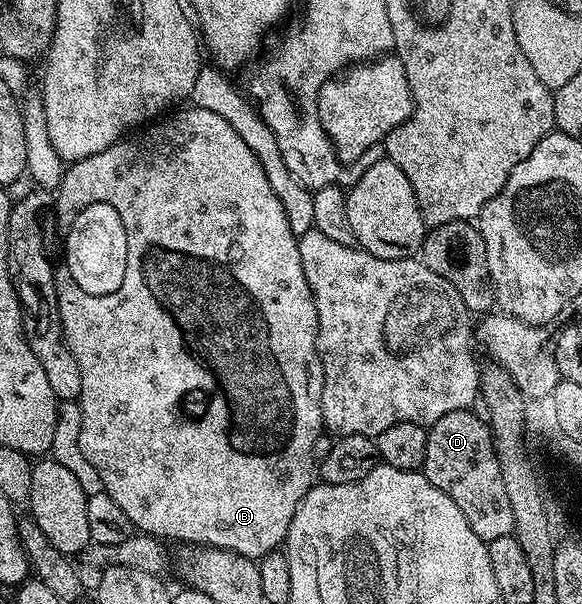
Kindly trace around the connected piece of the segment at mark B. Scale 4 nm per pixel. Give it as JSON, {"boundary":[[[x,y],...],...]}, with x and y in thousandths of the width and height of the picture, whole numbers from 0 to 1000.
{"boundary":[[[302,179],[278,197],[261,199],[251,210],[180,243],[180,250],[124,267],[110,278],[91,333],[91,353],[101,358],[103,374],[122,373],[137,349],[155,339],[194,343],[194,349],[208,356],[208,371],[215,374],[222,422],[215,435],[215,462],[208,462],[208,469],[180,488],[153,488],[153,482],[139,482],[125,455],[119,455],[113,435],[103,437],[95,447],[98,502],[108,560],[119,581],[125,581],[125,594],[132,594],[132,609],[139,613],[139,654],[134,661],[139,674],[139,748],[153,767],[160,767],[160,780],[174,786],[177,815],[192,823],[215,853],[222,853],[241,884],[275,892],[290,889],[308,896],[301,899],[323,902],[364,902],[369,909],[392,909],[407,919],[443,925],[474,914],[491,897],[497,866],[503,866],[503,853],[521,821],[534,811],[545,783],[541,735],[558,717],[552,687],[555,594],[548,588],[545,508],[524,462],[524,442],[517,442],[514,394],[503,376],[497,376],[490,343],[483,343],[483,329],[469,323],[469,310],[462,310],[462,296],[455,296],[455,283],[442,257],[428,250],[428,237],[421,237],[421,230],[414,230],[414,224],[407,224],[407,217],[400,217],[380,190],[366,190],[366,184],[351,180],[320,179]]]}

